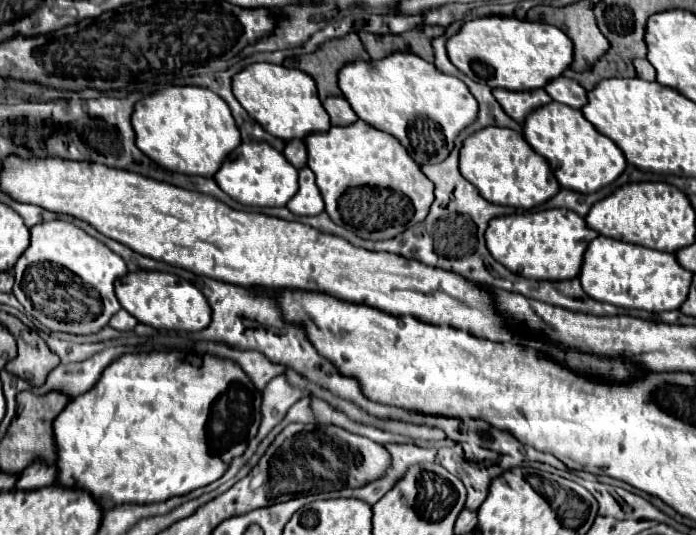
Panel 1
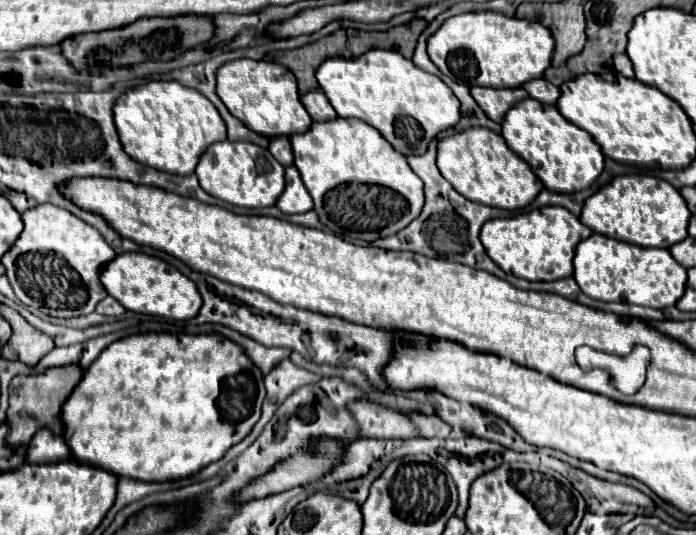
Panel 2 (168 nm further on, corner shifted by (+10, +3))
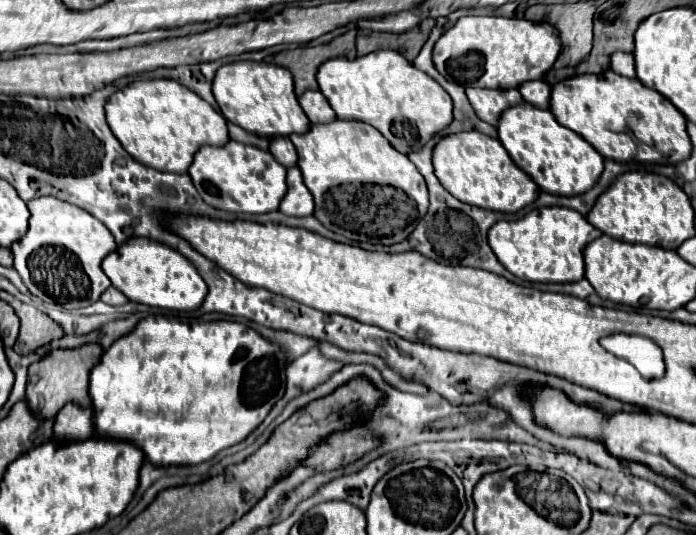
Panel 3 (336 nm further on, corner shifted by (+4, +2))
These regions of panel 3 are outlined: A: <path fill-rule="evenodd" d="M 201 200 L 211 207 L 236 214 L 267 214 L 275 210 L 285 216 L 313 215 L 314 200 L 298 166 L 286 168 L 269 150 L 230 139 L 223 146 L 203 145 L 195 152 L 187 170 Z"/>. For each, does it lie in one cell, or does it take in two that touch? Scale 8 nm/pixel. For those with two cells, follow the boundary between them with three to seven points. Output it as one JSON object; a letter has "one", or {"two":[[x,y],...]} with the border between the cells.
{"A":{"two":[[286,168],[286,188],[278,209]]}}

